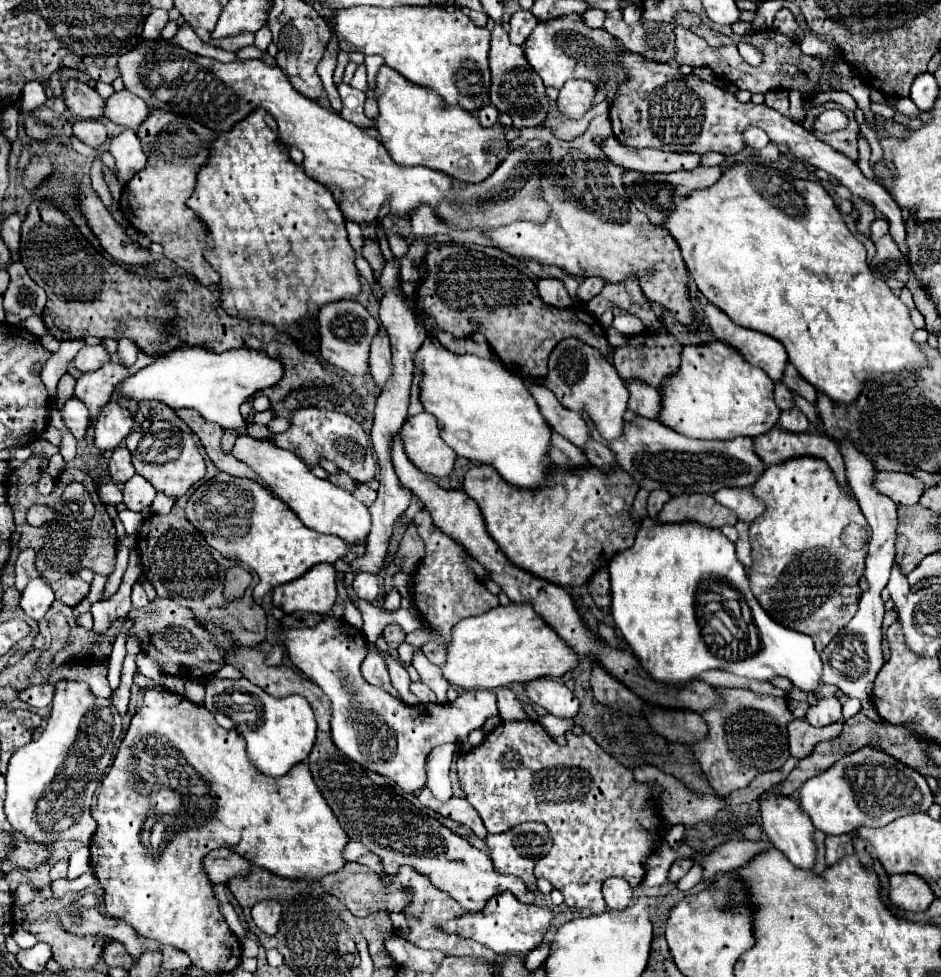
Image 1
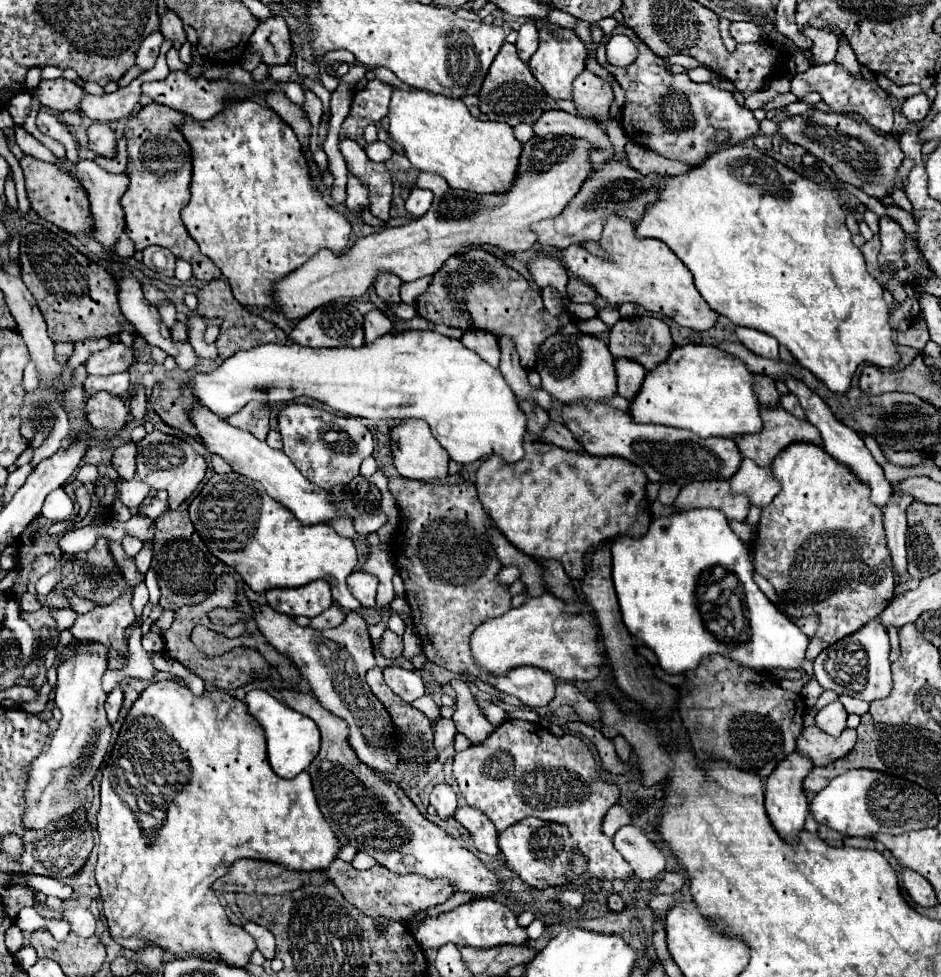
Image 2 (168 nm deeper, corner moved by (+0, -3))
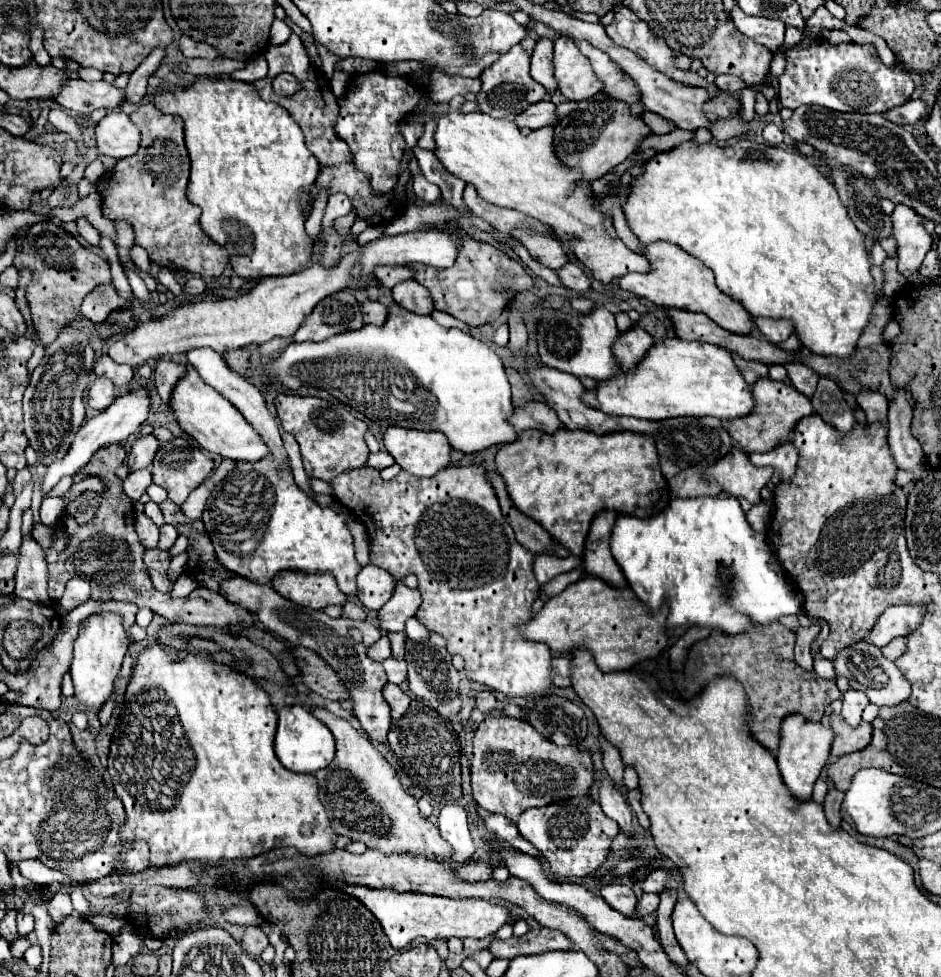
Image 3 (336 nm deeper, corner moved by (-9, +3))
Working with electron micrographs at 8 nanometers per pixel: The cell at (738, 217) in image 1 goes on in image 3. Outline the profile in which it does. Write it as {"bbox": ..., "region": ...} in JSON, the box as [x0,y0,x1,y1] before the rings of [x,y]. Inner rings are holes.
{"bbox":[624,140,876,358],"region":[[[692,140],[682,142],[676,148],[670,148],[666,152],[656,154],[654,158],[650,158],[644,164],[642,176],[632,180],[632,194],[628,194],[628,202],[624,204],[624,216],[626,216],[630,230],[638,236],[638,240],[642,244],[666,240],[666,242],[680,246],[682,250],[696,256],[698,260],[702,260],[716,274],[718,288],[724,294],[740,300],[744,304],[744,308],[754,318],[766,316],[766,318],[788,318],[788,320],[792,320],[802,346],[808,348],[812,354],[848,358],[856,350],[856,342],[860,338],[860,332],[868,326],[872,308],[876,304],[874,282],[872,282],[872,274],[870,274],[870,260],[868,260],[868,254],[866,254],[866,248],[864,248],[864,236],[856,230],[856,226],[852,226],[852,220],[850,220],[846,208],[840,204],[840,198],[838,198],[834,184],[828,178],[824,178],[798,152],[786,152],[782,148],[774,148],[774,146],[758,144],[758,142],[750,142],[750,140],[736,140],[736,144],[732,144],[732,146],[716,146],[712,142],[696,144]]]}

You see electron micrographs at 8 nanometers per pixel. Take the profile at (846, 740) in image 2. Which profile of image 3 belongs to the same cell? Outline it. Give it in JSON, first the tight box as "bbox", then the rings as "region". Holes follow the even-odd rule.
{"bbox":[822,714,872,758],"region":[[[830,714],[822,718],[822,724],[836,730],[836,738],[832,742],[832,752],[830,752],[834,758],[840,758],[850,752],[860,752],[872,740],[872,726],[868,722],[862,722],[858,726],[848,726],[842,716]]]}

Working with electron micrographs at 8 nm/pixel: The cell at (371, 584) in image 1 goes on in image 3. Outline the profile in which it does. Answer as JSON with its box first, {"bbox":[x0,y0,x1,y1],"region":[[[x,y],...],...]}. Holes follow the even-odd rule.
{"bbox":[358,566,396,610],"region":[[[364,566],[358,574],[358,600],[368,610],[380,610],[392,596],[396,580],[382,568]]]}

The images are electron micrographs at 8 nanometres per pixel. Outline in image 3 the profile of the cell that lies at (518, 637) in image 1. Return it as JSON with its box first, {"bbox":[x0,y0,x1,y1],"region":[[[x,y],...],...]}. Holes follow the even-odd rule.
{"bbox":[520,576,668,672],"region":[[[586,576],[576,584],[568,586],[562,594],[550,598],[544,604],[542,612],[532,616],[528,624],[520,626],[520,632],[524,638],[534,642],[544,642],[556,652],[562,650],[572,652],[576,646],[584,646],[592,650],[600,670],[610,672],[610,670],[626,670],[638,662],[656,658],[668,644],[666,618],[668,618],[666,604],[658,608],[658,612],[650,610],[644,602],[636,598],[630,586],[614,588],[606,584],[602,578]]]}

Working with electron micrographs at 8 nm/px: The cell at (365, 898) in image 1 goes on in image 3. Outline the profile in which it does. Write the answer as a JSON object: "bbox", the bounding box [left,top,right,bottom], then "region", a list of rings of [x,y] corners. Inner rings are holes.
{"bbox":[454,862,492,882],"region":[[[468,862],[468,866],[458,866],[454,872],[466,880],[466,882],[480,882],[480,880],[490,880],[492,878],[492,866],[486,862]]]}

